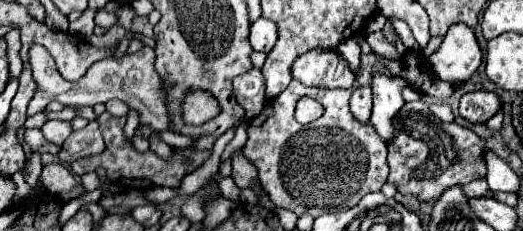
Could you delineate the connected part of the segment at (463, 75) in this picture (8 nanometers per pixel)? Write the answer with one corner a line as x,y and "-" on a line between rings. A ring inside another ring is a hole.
465,23
453,25
441,47
429,57
431,71
449,83
467,81
481,65
483,53
475,39
475,33

